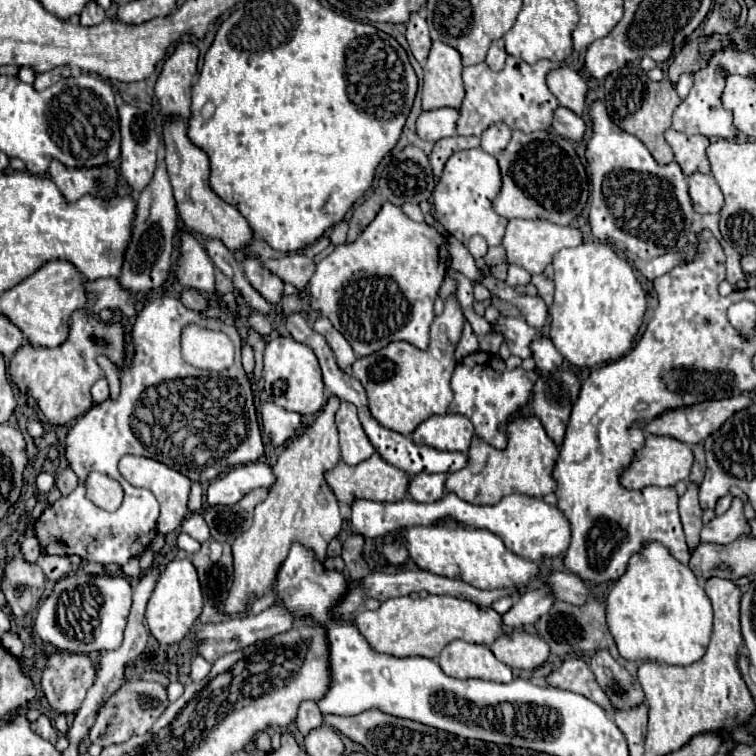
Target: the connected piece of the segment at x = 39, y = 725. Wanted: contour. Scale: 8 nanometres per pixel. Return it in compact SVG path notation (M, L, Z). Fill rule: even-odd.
M41 715L37 721L33 721L31 723L31 729L37 733L37 735L41 735L45 741L49 741L49 743L57 743L57 739L59 739L59 733L57 733L57 729L53 727L53 723L51 723L51 719L47 717L47 715Z

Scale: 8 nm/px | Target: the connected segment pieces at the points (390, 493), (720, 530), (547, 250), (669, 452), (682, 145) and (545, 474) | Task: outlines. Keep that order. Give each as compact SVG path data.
M373 453L369 459L361 461L359 465L345 465L343 461L339 461L333 469L329 469L325 473L325 481L331 487L333 495L337 497L339 503L351 505L357 499L369 499L369 501L401 501L407 493L407 475L389 465L379 453Z
M733 497L733 503L731 503L731 507L725 515L715 517L707 525L703 525L701 541L727 545L727 543L735 541L737 537L745 537L745 533L751 535L751 527L749 527L749 521L743 515L741 499Z
M511 219L509 225L507 225L507 231L503 235L503 249L505 249L505 261L501 265L497 265L495 271L491 271L497 279L505 279L505 273L507 273L507 267L513 263L513 265L519 265L523 269L527 269L531 275L537 275L537 273L543 273L543 269L553 261L553 255L557 251L561 251L563 247L577 247L581 245L583 241L583 235L579 229L575 227L561 227L561 225L555 225L551 221L525 221L525 219Z
M649 435L645 439L645 445L641 449L635 451L633 461L629 463L629 467L625 467L625 471L621 473L619 481L625 489L643 489L647 485L659 485L659 487L671 487L679 481L687 481L689 479L689 471L693 465L693 453L691 447L673 439L673 437L657 437L657 435Z
M667 129L665 141L671 145L675 153L675 161L679 163L685 175L691 175L695 171L709 173L709 161L705 155L709 139L705 135L687 135L675 129Z
M535 415L515 417L509 421L505 449L493 449L493 445L485 445L485 441L475 437L467 453L469 453L469 465L465 465L465 469L459 469L457 473L449 473L445 487L447 491L457 493L461 499L469 503L491 505L509 493L543 497L555 491L551 471L559 455L559 447L545 433L541 421Z

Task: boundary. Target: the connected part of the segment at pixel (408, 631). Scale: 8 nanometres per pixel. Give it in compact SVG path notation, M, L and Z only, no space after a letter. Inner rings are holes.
M409 595L395 597L387 599L377 611L361 611L351 619L357 623L357 627L375 651L389 653L395 657L421 655L437 659L441 649L455 639L491 645L501 633L501 615L495 609L483 609L467 599L457 599L451 595L427 595L425 599L413 599Z

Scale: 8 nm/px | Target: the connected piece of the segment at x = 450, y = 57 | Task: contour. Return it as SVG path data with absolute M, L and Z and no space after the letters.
M433 41L423 65L423 111L439 107L461 107L465 89L461 81L461 55L451 45Z

